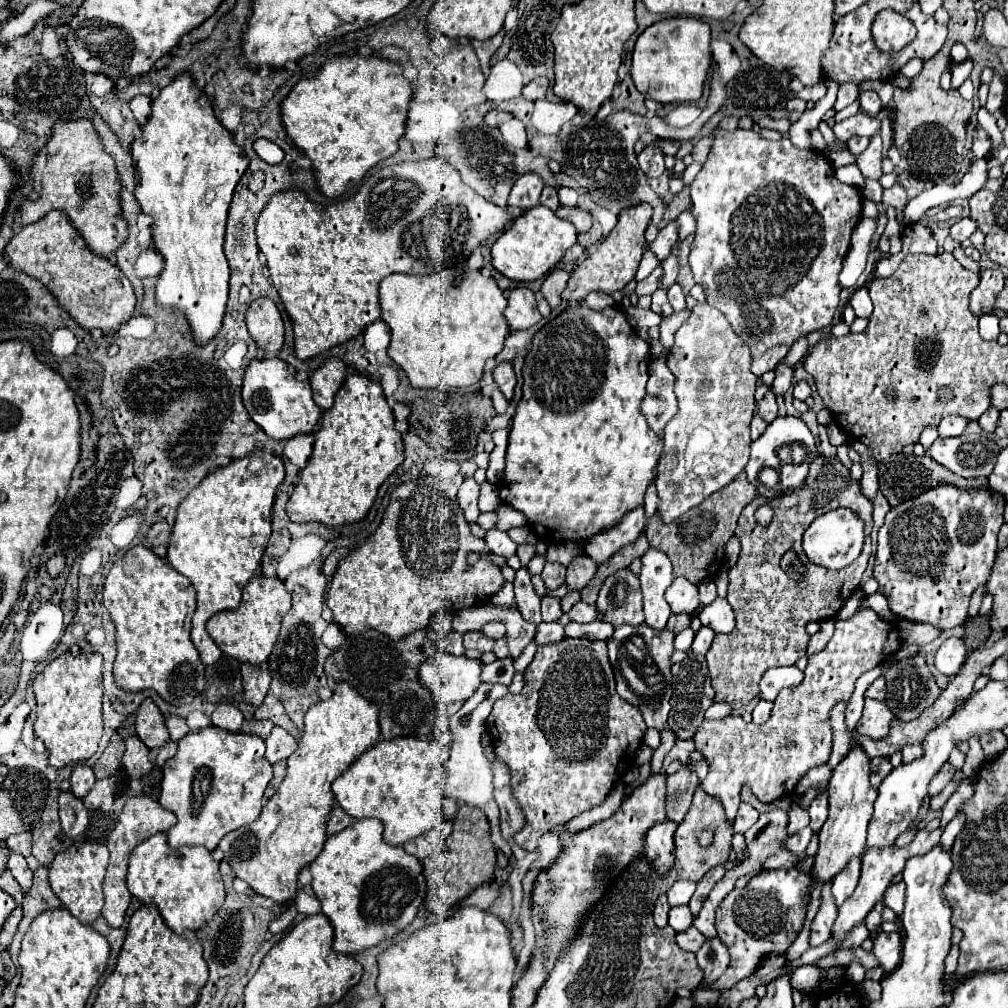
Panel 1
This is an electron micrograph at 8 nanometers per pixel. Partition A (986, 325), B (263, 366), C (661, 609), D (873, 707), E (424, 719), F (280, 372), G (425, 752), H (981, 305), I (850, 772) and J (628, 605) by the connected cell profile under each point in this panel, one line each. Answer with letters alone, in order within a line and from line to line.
A
B F
C
D
E
G
H
I
J

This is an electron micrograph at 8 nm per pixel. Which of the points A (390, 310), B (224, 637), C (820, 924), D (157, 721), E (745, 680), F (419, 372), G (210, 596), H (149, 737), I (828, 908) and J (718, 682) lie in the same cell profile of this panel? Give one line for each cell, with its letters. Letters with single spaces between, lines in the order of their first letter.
A F
B
C I
D H
E J
G

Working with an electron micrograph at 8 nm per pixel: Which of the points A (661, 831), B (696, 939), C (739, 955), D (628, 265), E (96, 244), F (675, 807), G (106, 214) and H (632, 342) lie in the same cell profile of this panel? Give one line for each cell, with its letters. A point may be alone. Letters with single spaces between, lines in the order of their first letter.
A
B
C
D
E G
F
H

